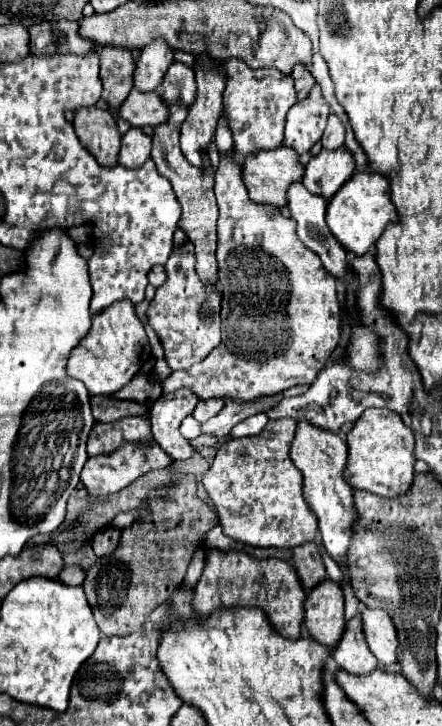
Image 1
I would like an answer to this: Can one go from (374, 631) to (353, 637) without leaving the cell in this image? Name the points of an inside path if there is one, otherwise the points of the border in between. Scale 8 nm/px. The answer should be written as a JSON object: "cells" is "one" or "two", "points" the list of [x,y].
{"cells":"two","points":[[360,612],[362,615],[362,626],[367,645],[369,646],[371,653],[373,653],[373,655],[377,658],[377,661],[380,663],[380,666]]}

